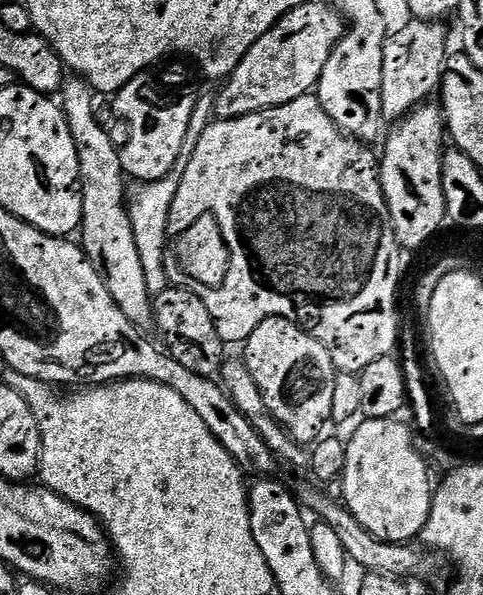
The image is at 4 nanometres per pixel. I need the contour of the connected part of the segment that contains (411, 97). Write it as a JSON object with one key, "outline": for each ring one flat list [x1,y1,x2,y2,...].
{"outline":[[413,19,402,31,391,34,382,55,382,111,384,120,395,123,429,100,440,88,446,62,450,56,448,33,438,21]]}

